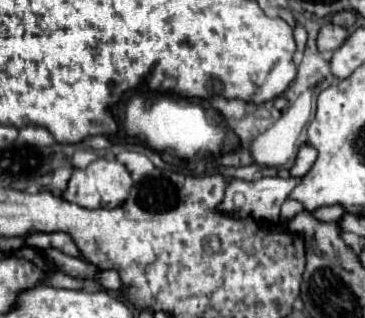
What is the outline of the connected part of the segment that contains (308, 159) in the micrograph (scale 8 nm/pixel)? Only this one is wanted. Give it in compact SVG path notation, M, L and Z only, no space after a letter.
M301 147L299 153L297 153L297 161L295 161L295 165L291 167L291 175L293 175L293 177L303 177L303 175L307 175L309 169L313 167L315 159L317 159L317 151L315 151L313 147Z

